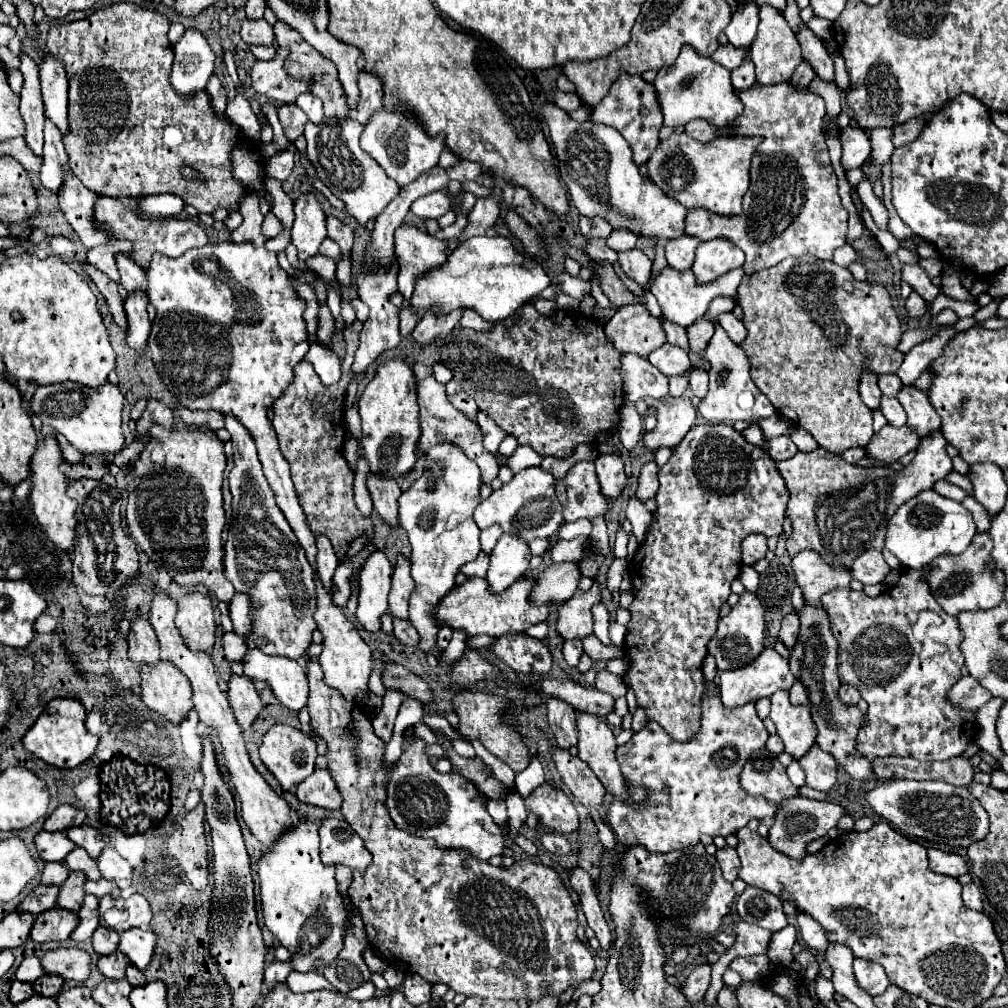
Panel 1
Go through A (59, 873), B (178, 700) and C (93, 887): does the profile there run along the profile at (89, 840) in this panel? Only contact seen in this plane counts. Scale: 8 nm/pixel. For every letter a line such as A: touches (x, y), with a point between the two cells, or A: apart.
A: apart
B: apart
C: apart

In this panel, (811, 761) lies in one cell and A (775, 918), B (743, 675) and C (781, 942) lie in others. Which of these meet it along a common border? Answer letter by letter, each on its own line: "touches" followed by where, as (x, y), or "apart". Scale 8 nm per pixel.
A: apart
B: apart
C: apart

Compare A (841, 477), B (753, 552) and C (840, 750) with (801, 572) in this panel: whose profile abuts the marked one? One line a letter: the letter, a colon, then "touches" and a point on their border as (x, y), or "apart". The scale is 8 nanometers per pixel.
A: touches (821, 558)
B: apart
C: touches (815, 606)

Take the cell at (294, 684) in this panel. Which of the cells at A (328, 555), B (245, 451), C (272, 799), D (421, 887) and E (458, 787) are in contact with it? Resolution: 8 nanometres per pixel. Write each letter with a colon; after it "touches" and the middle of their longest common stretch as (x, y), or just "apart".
A: apart
B: touches (273, 654)
C: apart
D: touches (306, 681)
E: apart

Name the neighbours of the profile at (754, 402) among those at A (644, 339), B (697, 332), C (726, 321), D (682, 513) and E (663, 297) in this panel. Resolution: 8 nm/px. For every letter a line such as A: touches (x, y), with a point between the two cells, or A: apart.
A: apart
B: touches (713, 328)
C: touches (725, 329)
D: touches (719, 423)
E: touches (715, 297)

